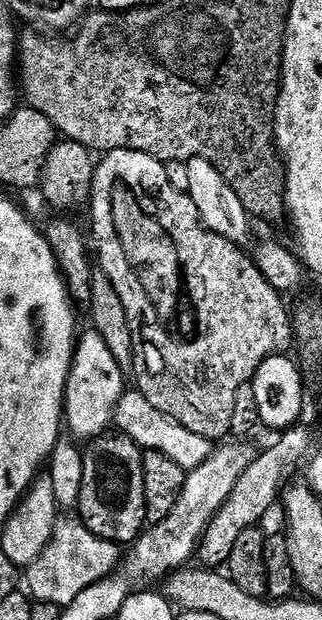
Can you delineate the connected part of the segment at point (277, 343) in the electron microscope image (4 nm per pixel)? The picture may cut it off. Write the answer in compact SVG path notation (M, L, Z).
M117 149L116 151L105 154L105 156L97 162L94 170L94 188L92 190L92 196L88 201L88 206L90 205L90 221L94 224L94 233L92 229L92 241L96 246L96 261L102 272L105 273L109 279L110 284L114 286L114 290L118 293L118 298L124 303L127 313L131 315L137 315L137 313L139 313L139 315L142 316L142 329L140 325L141 340L143 337L143 339L154 348L154 353L158 356L158 366L154 369L154 377L158 380L158 390L149 398L152 407L154 407L156 411L162 412L165 418L170 418L176 424L184 426L190 432L194 432L198 439L207 437L208 440L218 443L230 437L228 436L230 428L233 427L234 416L238 413L238 392L240 392L245 385L247 388L247 386L253 382L254 372L256 372L269 357L275 356L279 351L286 351L286 348L292 345L292 324L290 325L289 319L286 318L286 309L282 306L283 298L279 292L274 290L265 278L258 278L258 274L261 273L261 270L258 269L254 263L248 263L248 265L246 265L245 259L238 254L241 252L239 252L235 246L231 245L230 242L226 241L223 237L218 237L212 232L206 236L206 247L204 247L204 249L198 249L196 245L190 245L190 251L192 251L192 253L188 253L188 263L182 265L184 269L176 269L176 271L172 271L172 273L164 273L164 275L174 275L174 277L176 277L174 283L164 281L162 288L155 287L149 284L149 282L143 278L142 274L139 274L138 289L136 289L136 267L132 265L132 260L128 259L127 249L122 247L122 243L116 243L116 239L114 239L114 243L108 241L110 237L118 235L118 231L116 231L116 221L114 221L114 197L116 197L116 191L120 189L120 181L130 183L130 179L132 179L132 181L136 179L136 167L138 167L138 153L131 149Z

